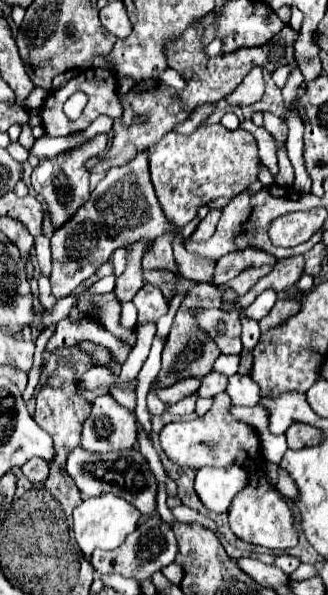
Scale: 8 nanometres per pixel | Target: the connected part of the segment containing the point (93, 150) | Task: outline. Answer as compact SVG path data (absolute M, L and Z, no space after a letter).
M97 136L97 140L93 140L93 144L85 144L85 148L77 148L77 152L65 152L65 156L40 160L33 168L31 186L43 198L53 230L59 230L65 222L69 222L77 214L77 210L89 200L89 172L85 168L85 160L91 156L99 156L105 146L107 136Z

